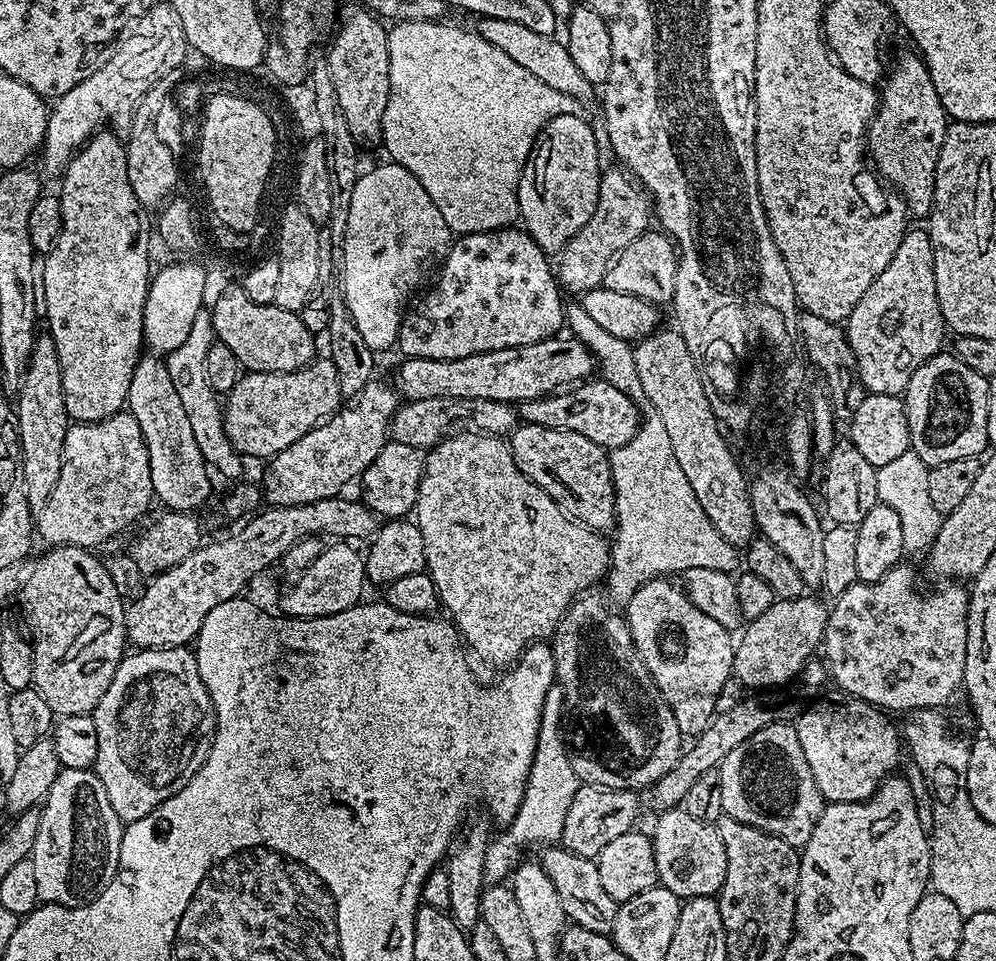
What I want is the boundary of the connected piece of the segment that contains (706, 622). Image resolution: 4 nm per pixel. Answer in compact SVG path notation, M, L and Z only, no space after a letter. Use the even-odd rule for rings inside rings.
M657 578L643 584L630 598L626 607L626 627L632 639L633 649L652 681L656 683L661 698L668 704L676 719L676 725L685 737L699 736L715 713L715 696L733 675L733 637L729 629L718 626L714 618L706 618L698 606L694 606L683 587L672 585L668 578Z

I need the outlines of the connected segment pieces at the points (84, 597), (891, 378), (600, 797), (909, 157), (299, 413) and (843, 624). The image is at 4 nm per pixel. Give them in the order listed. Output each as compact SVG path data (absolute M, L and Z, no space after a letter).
M62 544L44 551L48 552L41 554L36 565L31 565L22 589L24 612L28 615L28 624L33 632L30 636L34 654L32 687L42 694L53 717L86 716L95 712L98 702L102 702L110 682L114 682L120 661L125 659L126 600L120 597L120 588L108 573L107 566L89 549Z
M923 227L905 231L902 246L890 266L862 294L846 321L848 345L856 359L856 375L869 393L900 396L918 366L937 355L944 344L946 325L938 306L934 278L934 250Z
M581 783L570 808L566 812L559 843L567 852L578 854L587 860L599 856L609 842L621 834L633 831L636 815L640 812L640 800L635 791L626 788L607 788L601 784Z
M909 50L893 64L891 61L878 92L876 117L868 125L866 152L875 171L885 181L893 180L900 187L899 195L913 217L927 217L932 210L938 154L949 123L950 117L938 98L938 90L934 90L923 59Z
M316 358L292 372L245 371L225 400L228 401L222 404L222 423L232 447L245 457L263 458L277 456L286 446L298 442L302 434L331 416L342 404L338 374L328 358Z
M901 562L878 582L852 584L850 590L831 601L822 639L822 660L830 680L844 691L841 693L889 713L907 714L917 708L945 707L943 704L964 683L970 592L960 582L948 582L940 587L944 588L937 592L919 592L915 570L907 562Z

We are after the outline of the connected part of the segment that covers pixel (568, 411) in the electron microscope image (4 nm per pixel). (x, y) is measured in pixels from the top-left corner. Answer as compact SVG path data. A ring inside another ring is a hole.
M592 378L579 386L557 390L551 396L520 401L518 416L526 424L574 430L574 434L582 434L582 438L590 438L590 442L611 450L624 446L640 428L642 412L636 408L639 408L637 403L629 399L625 392L610 386L602 378Z

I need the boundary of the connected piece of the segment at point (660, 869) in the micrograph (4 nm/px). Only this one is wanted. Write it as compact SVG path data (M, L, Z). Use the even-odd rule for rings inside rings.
M680 806L669 808L655 818L650 839L659 883L679 898L715 897L726 878L726 846L722 846L722 838L715 827L707 820L690 818Z

